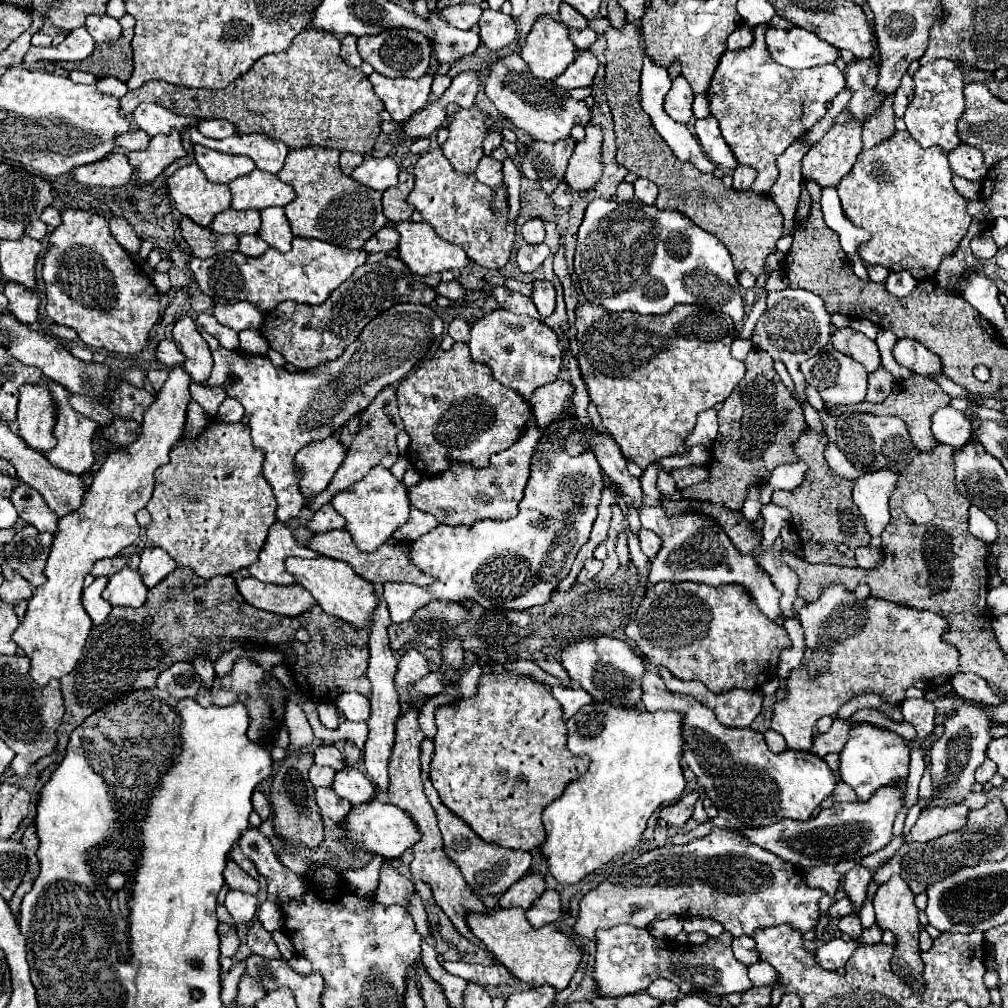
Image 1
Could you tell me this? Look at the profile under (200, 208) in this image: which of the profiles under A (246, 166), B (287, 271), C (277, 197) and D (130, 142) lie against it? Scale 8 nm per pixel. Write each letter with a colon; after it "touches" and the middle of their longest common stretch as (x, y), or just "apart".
A: touches (206, 176)
B: apart
C: touches (230, 193)
D: apart

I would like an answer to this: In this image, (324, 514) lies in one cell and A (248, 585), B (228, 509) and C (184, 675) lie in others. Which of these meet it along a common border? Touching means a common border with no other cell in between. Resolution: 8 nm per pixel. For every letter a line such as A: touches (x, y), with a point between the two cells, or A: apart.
A: apart
B: apart
C: apart

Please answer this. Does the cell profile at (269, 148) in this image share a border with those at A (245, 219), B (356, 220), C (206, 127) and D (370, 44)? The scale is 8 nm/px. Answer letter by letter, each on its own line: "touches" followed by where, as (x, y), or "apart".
A: apart
B: touches (283, 162)
C: touches (211, 137)
D: apart

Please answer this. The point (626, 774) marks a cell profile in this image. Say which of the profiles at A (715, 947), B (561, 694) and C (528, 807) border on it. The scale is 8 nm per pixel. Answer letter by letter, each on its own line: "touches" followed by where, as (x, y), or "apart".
A: apart
B: touches (579, 710)
C: touches (568, 784)

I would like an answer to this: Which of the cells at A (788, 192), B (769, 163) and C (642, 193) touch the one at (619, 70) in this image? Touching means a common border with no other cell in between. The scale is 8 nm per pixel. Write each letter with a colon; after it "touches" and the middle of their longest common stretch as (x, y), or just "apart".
A: touches (778, 211)
B: touches (758, 193)
C: touches (655, 184)

